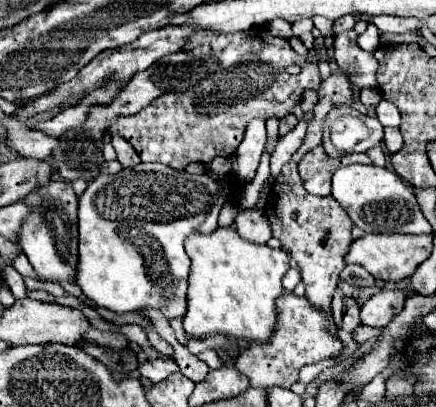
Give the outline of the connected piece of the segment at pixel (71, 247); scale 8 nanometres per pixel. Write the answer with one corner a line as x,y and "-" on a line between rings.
60,179
50,181
44,189
36,189
36,193
30,193
24,203
32,205
32,213
28,213
24,229
20,229
20,251
28,257
40,277
54,283
62,279
74,281
78,263
78,197
72,189
72,183

